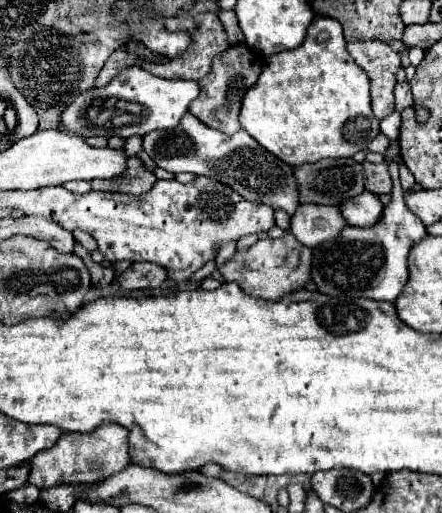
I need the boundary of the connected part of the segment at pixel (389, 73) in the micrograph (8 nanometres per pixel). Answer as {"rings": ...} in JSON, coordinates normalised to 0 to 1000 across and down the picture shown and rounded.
{"rings":[[[792,82],[792,109],[828,136],[842,164],[842,218],[851,230],[869,230],[891,218],[891,168],[896,140],[910,133],[905,105],[869,82]]]}

